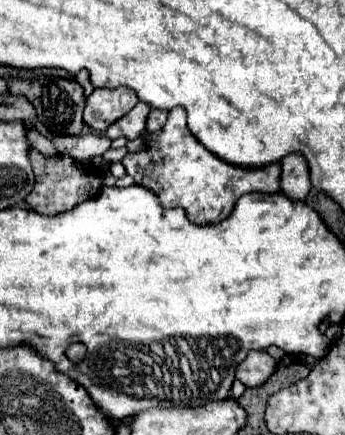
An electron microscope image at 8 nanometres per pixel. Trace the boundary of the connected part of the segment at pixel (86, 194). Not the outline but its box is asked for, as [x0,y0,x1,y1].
[25,146,103,216]

